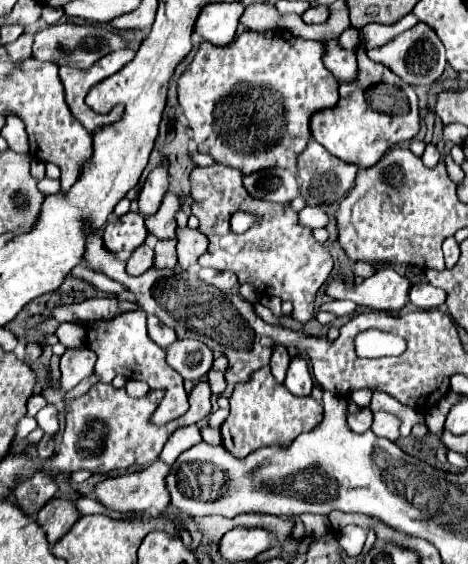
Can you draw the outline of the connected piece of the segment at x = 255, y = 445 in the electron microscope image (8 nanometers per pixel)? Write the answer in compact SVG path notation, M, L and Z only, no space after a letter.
M270 366L260 368L252 374L250 382L236 384L230 398L230 416L222 424L222 438L228 452L238 458L248 456L250 452L274 446L274 444L290 444L298 434L310 432L320 424L324 416L322 404L318 404L312 396L298 398L290 394L284 384L278 384L270 372Z

